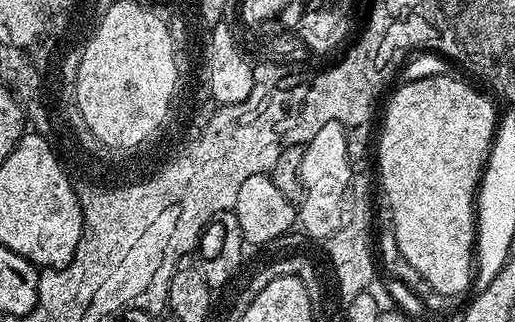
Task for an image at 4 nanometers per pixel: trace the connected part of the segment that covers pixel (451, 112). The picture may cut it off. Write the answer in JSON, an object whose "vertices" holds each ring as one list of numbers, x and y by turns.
{"vertices":[[423,77,420,81,411,81,408,85,403,85,391,97,391,102,387,105,387,114,383,117,383,134,377,137,377,153,379,149,379,161,377,157,377,173,379,169,379,181,383,184,383,193,387,196,387,205,391,208,389,224,393,227,397,247,405,259,409,259,409,267,433,287,446,297,458,298,459,293,472,288,473,262,475,260,475,232,476,232,476,190,479,187,480,177,483,174,487,156,490,154,491,143,495,137,497,124,497,112,495,105,483,93,478,93,471,85,466,85,463,81,458,81,455,77]]}

